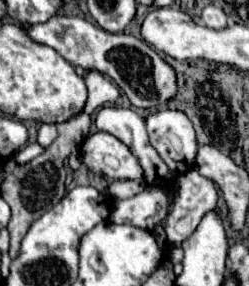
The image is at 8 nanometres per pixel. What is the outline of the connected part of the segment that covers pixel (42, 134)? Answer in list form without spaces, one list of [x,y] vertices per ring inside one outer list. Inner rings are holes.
[[[41,124],[37,130],[37,143],[43,147],[49,146],[58,136],[55,124]]]

